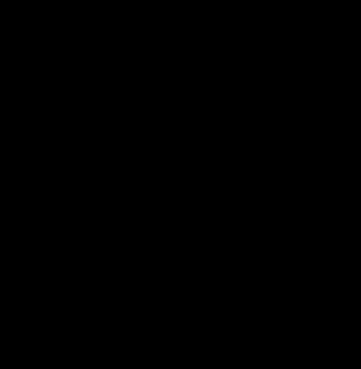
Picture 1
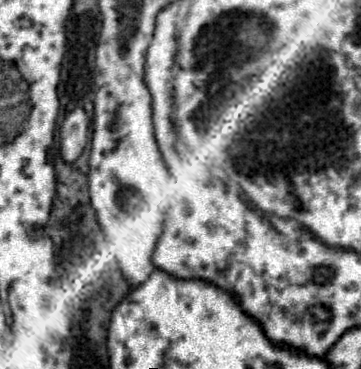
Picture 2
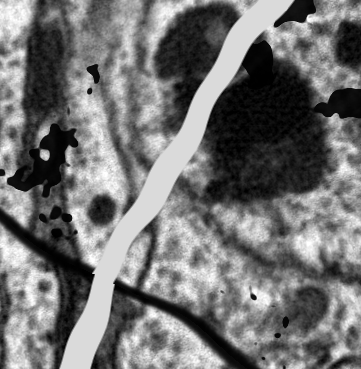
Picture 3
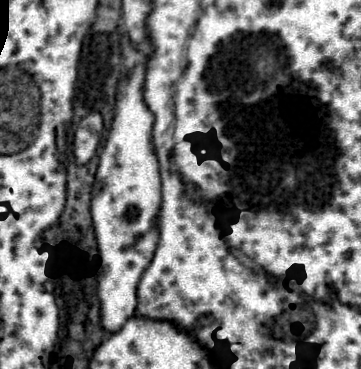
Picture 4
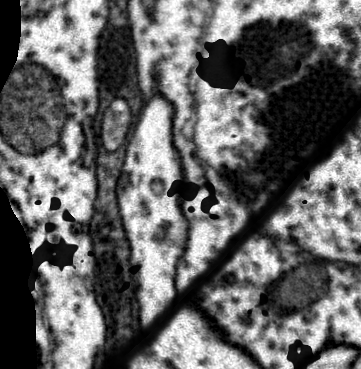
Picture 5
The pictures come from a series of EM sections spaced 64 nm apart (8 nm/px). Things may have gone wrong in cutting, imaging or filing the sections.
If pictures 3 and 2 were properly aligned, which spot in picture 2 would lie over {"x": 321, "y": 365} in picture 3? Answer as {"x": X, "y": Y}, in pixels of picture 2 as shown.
{"x": 325, "y": 334}

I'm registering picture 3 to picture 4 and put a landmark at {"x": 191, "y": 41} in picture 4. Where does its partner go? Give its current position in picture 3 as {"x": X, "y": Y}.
{"x": 142, "y": 29}

